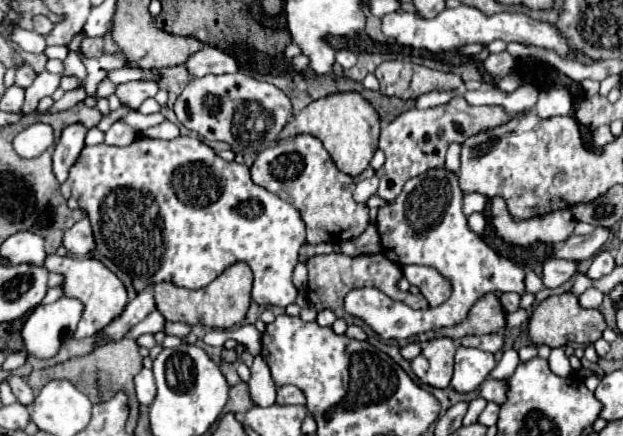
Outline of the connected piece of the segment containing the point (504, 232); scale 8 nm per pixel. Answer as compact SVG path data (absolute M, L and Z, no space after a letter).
M494 197L492 199L492 225L496 227L498 235L512 245L526 247L536 241L556 245L556 243L566 241L574 233L576 219L570 213L570 209L562 209L546 217L514 221L510 213L506 211L506 205L502 203L502 199Z

